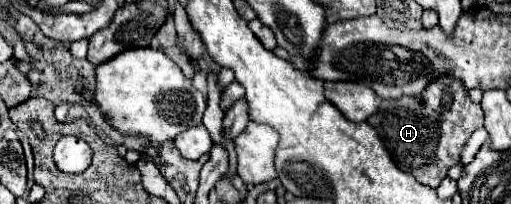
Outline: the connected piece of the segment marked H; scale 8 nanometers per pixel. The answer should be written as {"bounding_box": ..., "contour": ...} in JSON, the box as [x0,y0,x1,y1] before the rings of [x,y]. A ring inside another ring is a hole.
{"bounding_box":[368,80,484,188],"contour":[[[436,80],[422,94],[398,100],[384,100],[378,114],[368,124],[378,132],[396,166],[412,174],[418,182],[436,188],[450,166],[460,164],[460,154],[470,134],[484,124],[480,104],[470,102],[460,80]]]}

